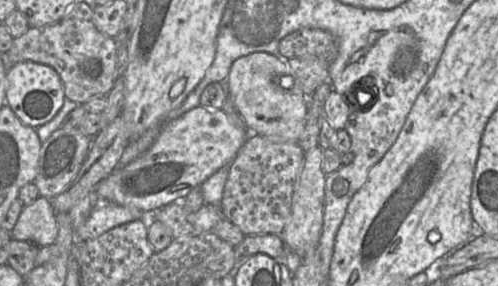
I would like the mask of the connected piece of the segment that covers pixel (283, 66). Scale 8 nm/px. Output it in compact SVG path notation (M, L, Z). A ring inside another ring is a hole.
M254 52L236 59L230 69L229 75L225 80L226 92L237 106L250 134L259 134L272 140L286 140L298 142L305 128L307 114L307 95L300 89L300 82L295 78L295 72L289 66L289 58L286 63L267 52ZM276 75L292 75L294 85L290 89L281 87L279 83L273 82Z

